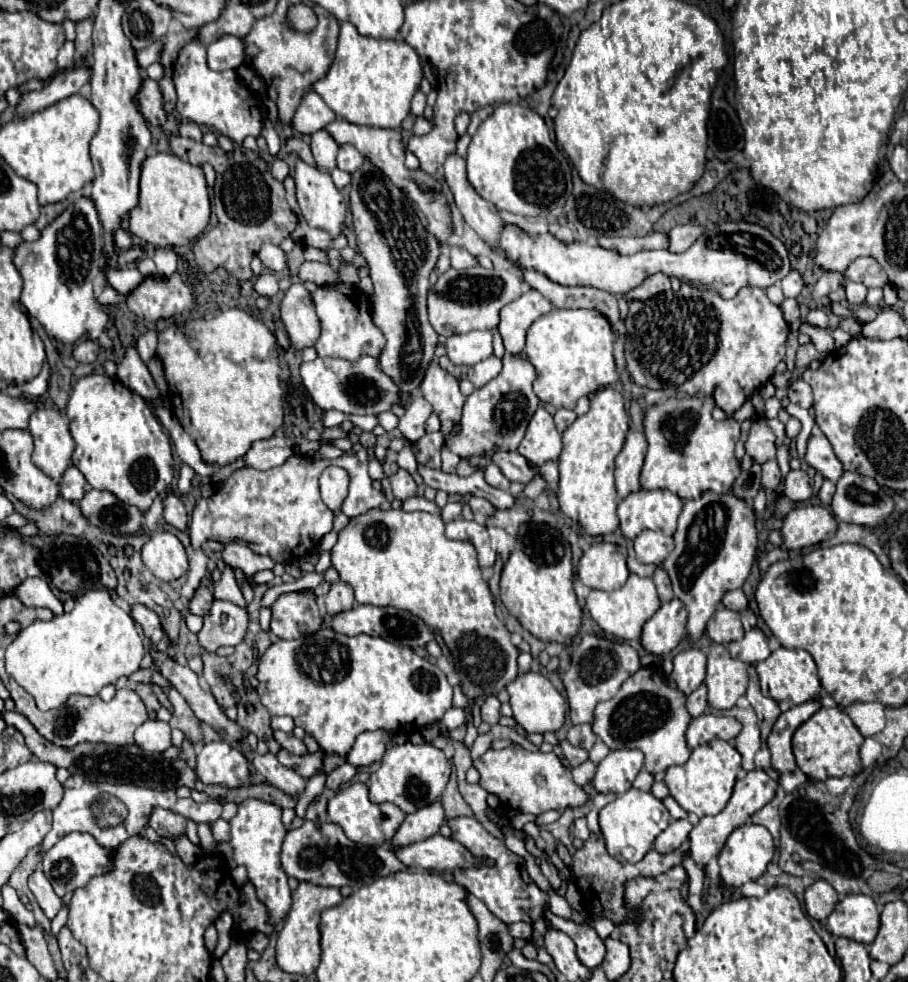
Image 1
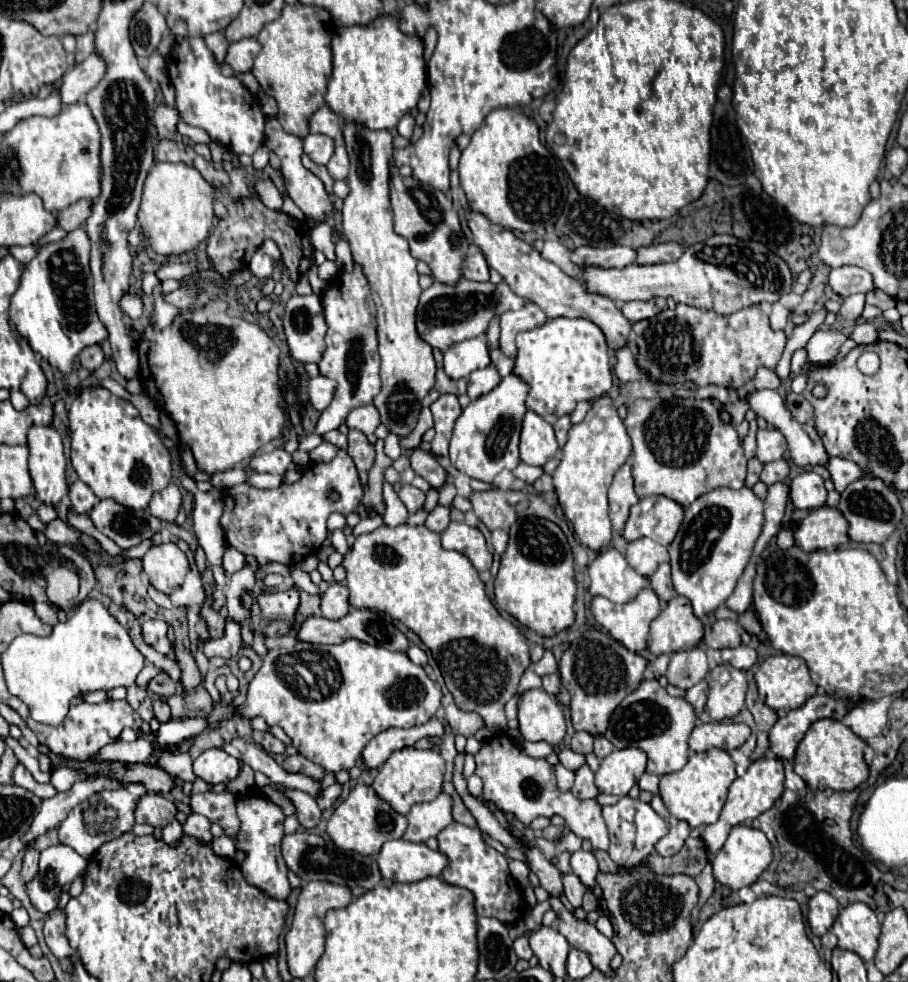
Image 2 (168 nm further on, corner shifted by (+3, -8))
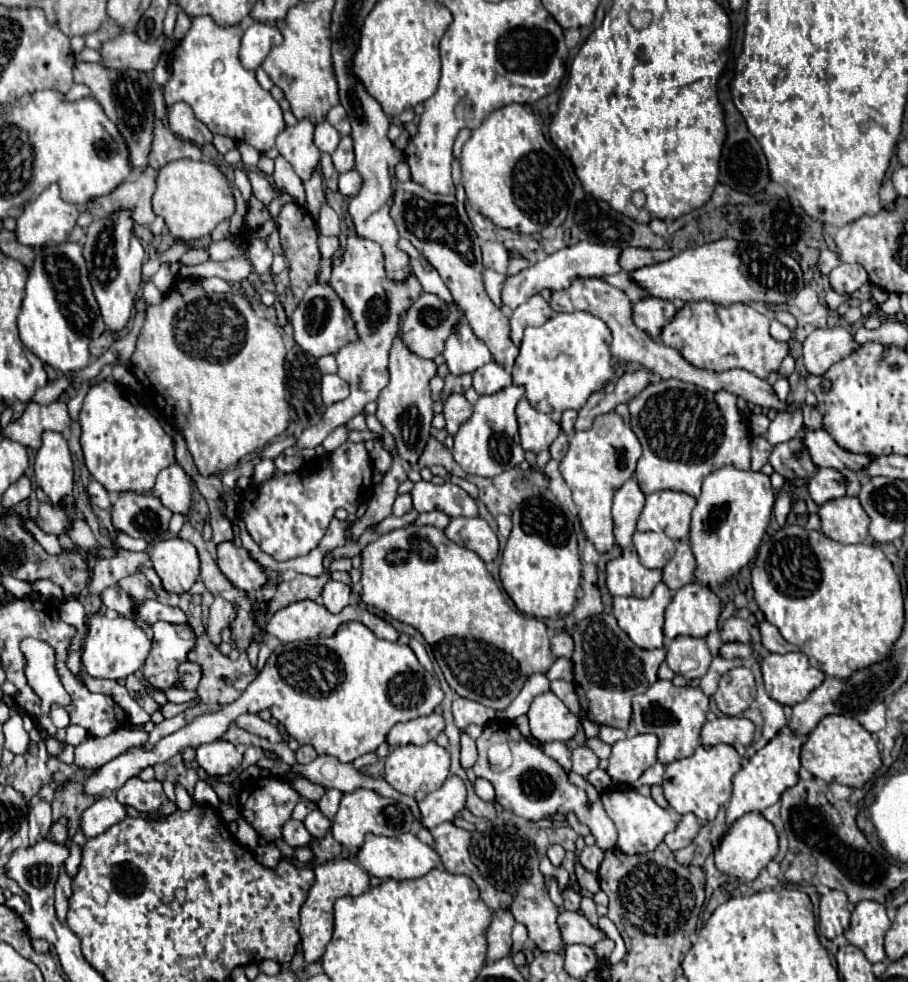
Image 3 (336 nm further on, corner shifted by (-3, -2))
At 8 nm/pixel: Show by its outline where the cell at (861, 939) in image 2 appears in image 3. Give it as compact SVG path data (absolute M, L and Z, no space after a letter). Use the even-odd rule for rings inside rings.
M863 900L851 914L851 926L845 930L845 938L863 950L869 962L883 962L887 958L883 950L885 932L891 928L885 906L875 900Z

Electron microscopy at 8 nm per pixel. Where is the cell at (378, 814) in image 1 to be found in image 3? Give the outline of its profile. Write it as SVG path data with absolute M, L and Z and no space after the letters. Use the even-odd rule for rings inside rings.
M357 788L353 792L343 794L339 810L333 818L331 824L331 832L333 838L343 844L347 850L357 850L363 844L363 838L367 832L377 834L377 836L395 836L395 834L405 834L411 832L413 826L413 814L409 810L409 806L405 806L399 800L393 798L381 798L379 794L375 794L373 790L365 790L365 788Z

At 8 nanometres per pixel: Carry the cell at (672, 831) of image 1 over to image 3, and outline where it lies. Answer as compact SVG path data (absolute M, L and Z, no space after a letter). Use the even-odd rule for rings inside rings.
M685 814L685 816L681 818L681 822L677 824L677 830L665 836L665 844L667 844L673 852L675 852L675 850L681 850L681 848L685 848L685 846L689 846L689 844L693 842L693 838L695 838L695 834L699 832L699 828L701 828L701 824L699 824L697 816L695 816L695 814Z

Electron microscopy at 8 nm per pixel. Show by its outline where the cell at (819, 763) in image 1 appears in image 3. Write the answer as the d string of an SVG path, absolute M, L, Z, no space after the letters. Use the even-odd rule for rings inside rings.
M825 716L807 736L801 748L801 766L827 784L839 782L851 788L863 788L867 780L881 768L881 754L873 736L855 720L847 716Z

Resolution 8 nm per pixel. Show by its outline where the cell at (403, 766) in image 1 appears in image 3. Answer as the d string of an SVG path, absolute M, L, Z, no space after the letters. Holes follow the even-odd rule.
M427 742L425 746L397 746L391 750L391 754L387 756L385 762L385 774L383 778L401 794L413 796L417 802L423 800L429 792L437 790L439 786L443 786L443 782L449 776L449 752L445 748L441 748L435 742Z

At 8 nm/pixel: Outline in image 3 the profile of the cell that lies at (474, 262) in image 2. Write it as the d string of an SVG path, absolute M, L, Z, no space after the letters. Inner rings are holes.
M485 242L481 246L483 250L483 266L491 268L499 274L507 274L507 264L511 258L511 252L501 242Z

